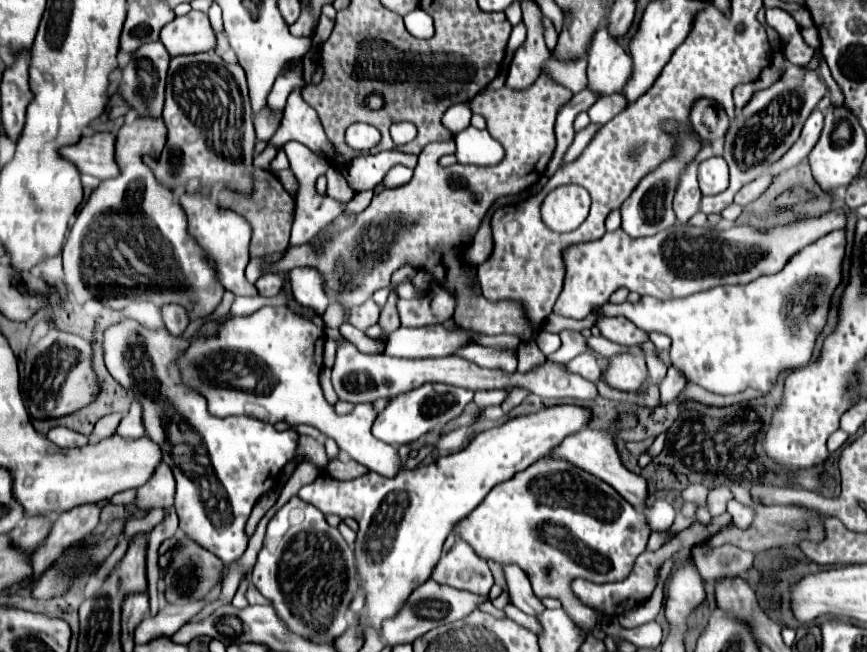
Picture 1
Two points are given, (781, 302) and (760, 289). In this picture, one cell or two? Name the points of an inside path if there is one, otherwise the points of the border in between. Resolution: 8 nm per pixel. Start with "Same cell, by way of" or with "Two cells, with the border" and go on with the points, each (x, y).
Same cell, by way of (771, 299)

